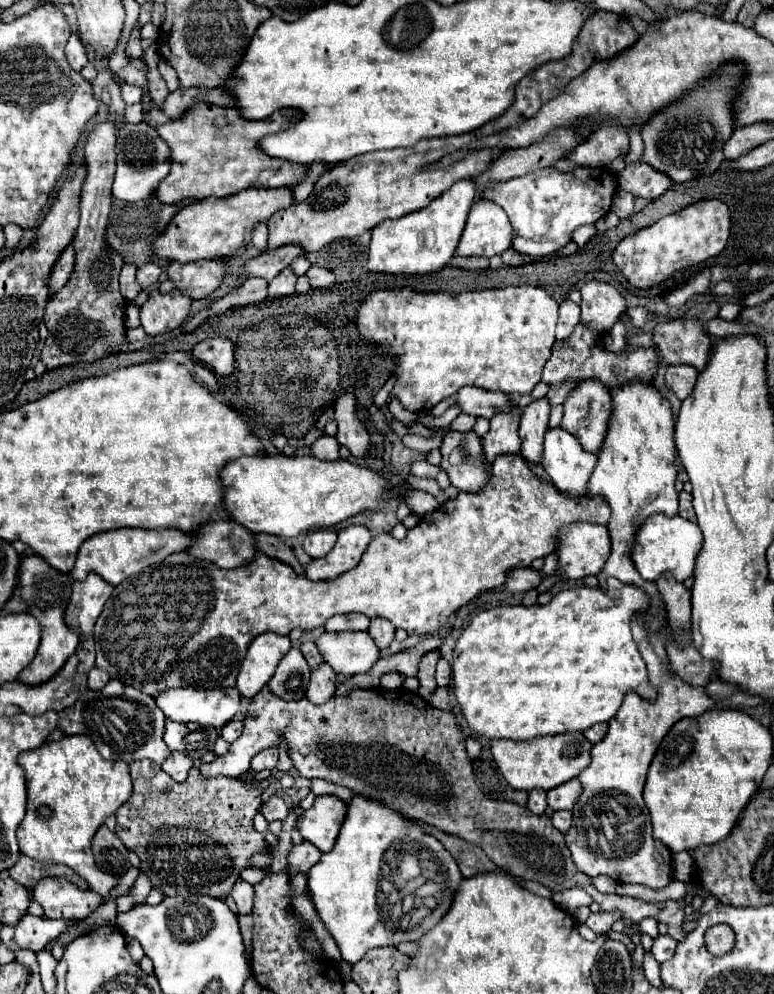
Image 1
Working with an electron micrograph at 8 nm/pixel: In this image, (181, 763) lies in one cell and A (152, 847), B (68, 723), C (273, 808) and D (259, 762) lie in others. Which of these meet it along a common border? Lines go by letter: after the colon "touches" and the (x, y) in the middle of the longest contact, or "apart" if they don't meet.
A: touches (172, 777)
B: touches (166, 757)
C: apart
D: apart

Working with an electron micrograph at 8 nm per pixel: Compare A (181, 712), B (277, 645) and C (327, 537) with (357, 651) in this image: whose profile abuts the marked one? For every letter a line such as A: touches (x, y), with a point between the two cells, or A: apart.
A: apart
B: apart
C: apart

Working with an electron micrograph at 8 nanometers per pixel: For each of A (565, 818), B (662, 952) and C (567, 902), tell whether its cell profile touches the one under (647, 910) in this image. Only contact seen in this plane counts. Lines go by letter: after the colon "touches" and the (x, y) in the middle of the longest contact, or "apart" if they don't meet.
A: touches (556, 827)
B: touches (672, 937)
C: touches (575, 887)

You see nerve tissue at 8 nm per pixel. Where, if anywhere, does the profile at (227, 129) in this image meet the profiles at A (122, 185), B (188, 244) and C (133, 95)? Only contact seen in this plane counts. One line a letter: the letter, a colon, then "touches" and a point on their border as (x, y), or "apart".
A: touches (169, 158)
B: touches (240, 191)
C: apart

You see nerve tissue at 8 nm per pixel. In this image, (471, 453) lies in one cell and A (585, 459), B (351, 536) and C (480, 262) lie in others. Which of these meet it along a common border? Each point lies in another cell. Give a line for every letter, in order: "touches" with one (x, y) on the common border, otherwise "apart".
A: apart
B: apart
C: apart

